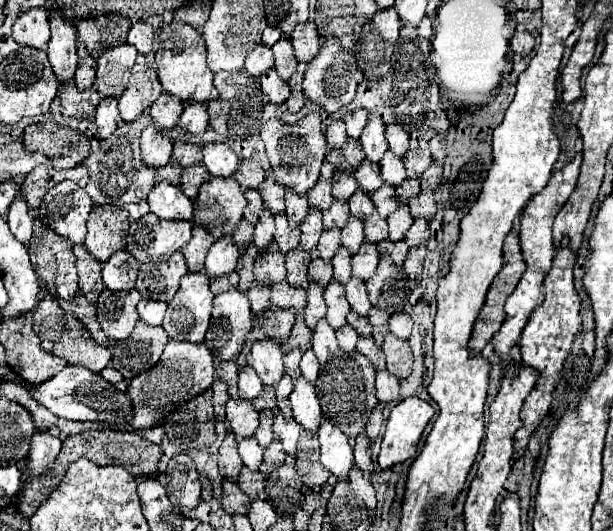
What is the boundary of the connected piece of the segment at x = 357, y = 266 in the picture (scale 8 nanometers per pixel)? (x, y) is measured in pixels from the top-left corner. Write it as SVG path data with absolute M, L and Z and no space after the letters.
M365 240L363 248L359 248L359 254L355 254L351 260L351 272L355 278L367 282L377 272L377 264L379 264L377 246Z

